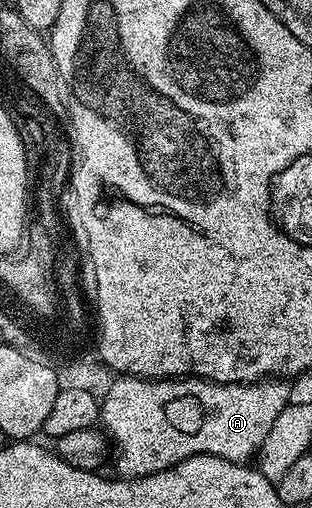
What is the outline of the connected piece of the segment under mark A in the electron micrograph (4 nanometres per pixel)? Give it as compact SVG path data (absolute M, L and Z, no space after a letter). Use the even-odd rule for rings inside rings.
M119 375L117 378L114 378L114 381L110 384L110 389L106 392L106 397L103 395L100 400L100 428L103 433L112 441L113 447L114 444L118 447L118 457L114 460L114 468L119 477L122 478L137 478L140 476L151 476L152 474L156 474L157 472L163 472L165 468L171 468L172 466L176 466L181 462L181 460L187 460L188 458L192 458L193 456L215 456L216 458L224 458L225 460L232 460L235 462L246 462L249 461L249 456L252 457L259 451L262 443L265 438L268 436L268 432L272 428L272 424L276 422L276 418L280 416L280 412L284 410L287 404L291 403L292 396L290 396L290 388L286 382L279 382L274 378L267 378L261 382L255 382L253 384L215 384L212 380L200 380L197 378L143 378L140 376L124 376Z

